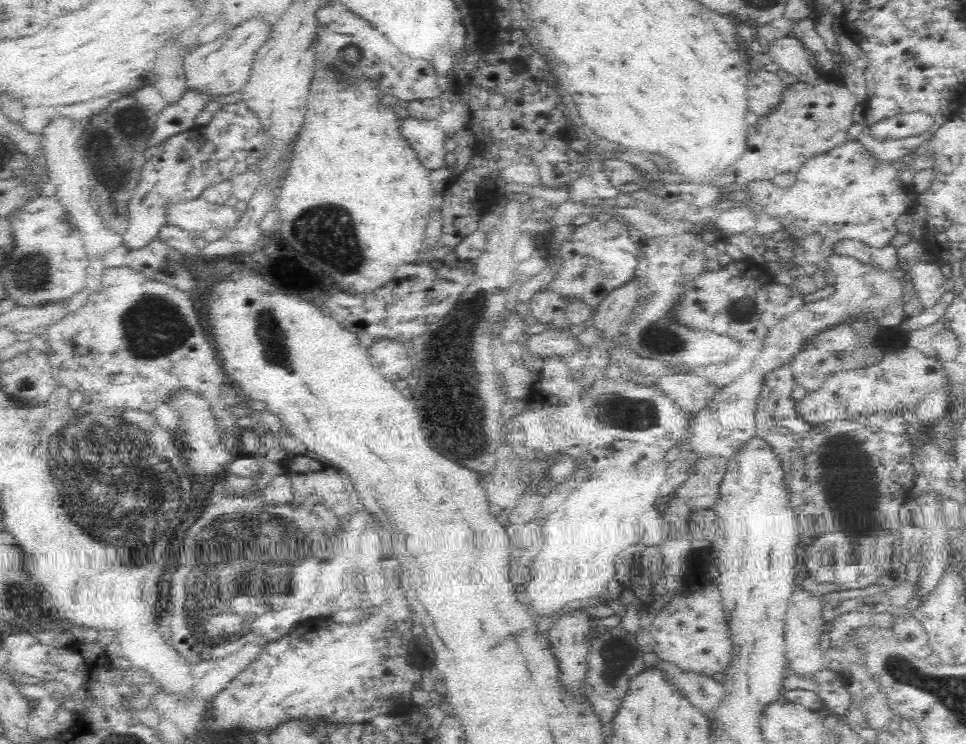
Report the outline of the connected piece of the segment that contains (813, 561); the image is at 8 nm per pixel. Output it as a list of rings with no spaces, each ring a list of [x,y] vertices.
[[[789,363],[782,364],[780,368],[776,370],[770,370],[766,372],[762,378],[762,384],[760,386],[759,397],[761,403],[759,405],[759,414],[756,415],[756,436],[760,437],[764,442],[770,445],[772,451],[776,457],[778,457],[778,462],[780,468],[783,470],[783,480],[784,487],[788,491],[788,496],[790,497],[790,505],[792,505],[792,511],[798,518],[798,525],[800,526],[800,563],[801,571],[804,573],[804,577],[807,582],[815,587],[817,590],[822,591],[824,596],[828,598],[837,608],[846,608],[853,603],[862,601],[868,597],[875,589],[875,585],[880,582],[885,582],[886,586],[898,586],[898,581],[907,582],[914,578],[914,569],[912,568],[909,560],[903,556],[902,553],[893,553],[893,557],[889,554],[877,554],[877,548],[882,548],[886,546],[886,552],[888,552],[888,540],[890,536],[894,540],[904,540],[904,534],[902,532],[896,532],[896,530],[886,530],[888,528],[888,520],[890,520],[890,510],[884,510],[886,506],[882,502],[890,502],[888,498],[892,498],[892,492],[890,488],[892,486],[886,486],[888,484],[888,464],[912,464],[912,452],[922,452],[921,446],[912,446],[912,440],[908,438],[908,416],[905,414],[892,414],[888,416],[868,416],[862,415],[858,416],[858,420],[838,420],[836,422],[829,421],[820,425],[813,425],[806,423],[802,417],[796,415],[796,409],[792,407],[792,402],[794,402],[794,397],[798,394],[794,384],[793,384],[793,373],[791,372],[791,365]]]

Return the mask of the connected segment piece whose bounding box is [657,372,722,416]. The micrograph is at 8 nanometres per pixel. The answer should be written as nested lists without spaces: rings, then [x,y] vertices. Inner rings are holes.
[[[674,372],[658,379],[657,388],[673,398],[689,416],[697,413],[722,390],[722,386],[716,386],[707,378],[690,372]]]

